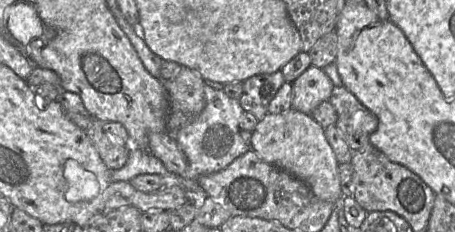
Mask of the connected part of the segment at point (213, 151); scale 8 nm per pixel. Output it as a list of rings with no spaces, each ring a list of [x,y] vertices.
[[[207,84],[204,85],[204,95],[206,104],[202,112],[173,135],[186,156],[190,170],[197,177],[221,171],[252,150],[239,135],[238,123],[244,113],[240,101],[228,97],[223,89],[215,90]]]

